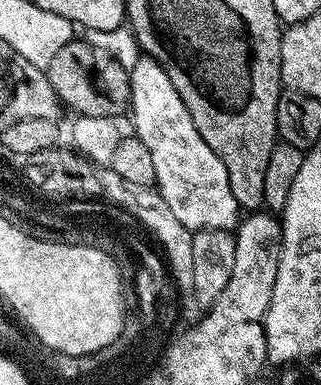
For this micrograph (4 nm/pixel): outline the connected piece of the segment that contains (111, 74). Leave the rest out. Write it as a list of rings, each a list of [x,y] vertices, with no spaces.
[[[71,39],[52,57],[45,72],[49,77],[49,83],[56,90],[59,102],[65,108],[74,110],[75,114],[119,118],[129,110],[129,70],[123,68],[115,58],[93,48],[86,39]]]

